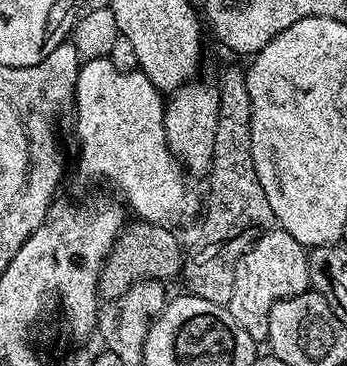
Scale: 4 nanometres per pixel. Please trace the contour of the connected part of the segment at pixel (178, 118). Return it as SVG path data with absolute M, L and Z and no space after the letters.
M192 78L170 92L163 109L165 137L169 149L188 176L206 176L213 161L213 141L217 138L217 113L219 112L219 89L207 79Z

